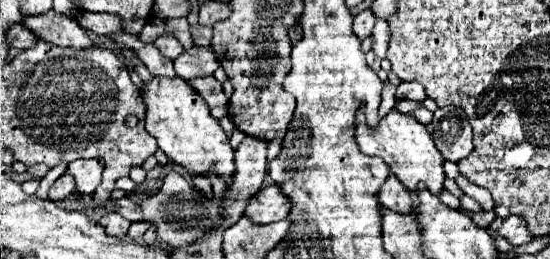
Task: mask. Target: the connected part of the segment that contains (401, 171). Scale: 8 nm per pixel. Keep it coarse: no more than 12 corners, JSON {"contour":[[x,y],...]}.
{"contour":[[392,109],[376,129],[356,119],[362,153],[408,191],[444,189],[444,157],[426,127]]}

